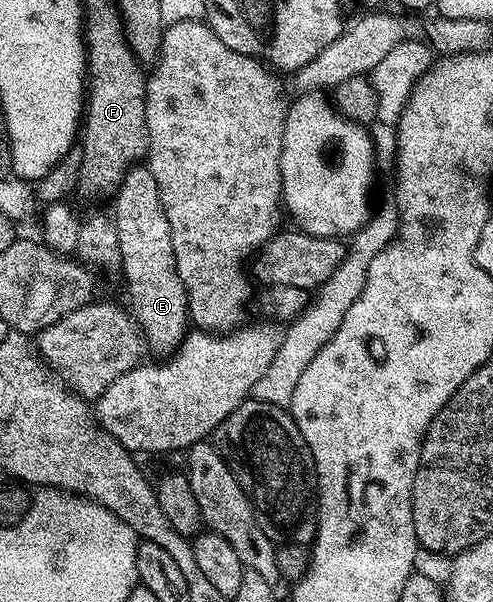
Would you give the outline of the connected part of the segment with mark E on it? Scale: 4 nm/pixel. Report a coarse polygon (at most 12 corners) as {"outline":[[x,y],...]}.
{"outline":[[147,166],[110,208],[143,343],[167,358],[190,331],[172,227]]}

